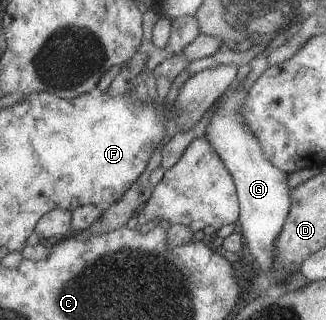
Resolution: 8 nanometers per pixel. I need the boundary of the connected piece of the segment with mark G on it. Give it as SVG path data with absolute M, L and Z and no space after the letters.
M259 53L251 62L251 69L242 85L240 87L233 88L232 85L228 87L227 91L220 97L220 103L214 114L212 115L208 126L204 132L204 138L212 145L212 148L216 151L218 158L224 163L224 168L230 173L232 177L235 193L237 196L237 201L239 204L239 217L238 223L240 223L240 229L242 230L242 235L244 241L246 241L248 246L248 252L254 257L256 265L260 268L262 272L270 272L275 269L275 242L284 226L286 217L289 216L289 210L291 207L291 200L289 197L289 189L286 185L287 175L282 171L279 171L276 167L273 167L262 154L259 144L256 139L249 133L249 130L243 125L241 121L241 112L239 107L245 99L249 85L253 83L254 80L260 76L260 73L267 66L267 57Z

